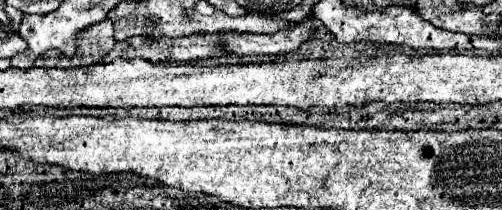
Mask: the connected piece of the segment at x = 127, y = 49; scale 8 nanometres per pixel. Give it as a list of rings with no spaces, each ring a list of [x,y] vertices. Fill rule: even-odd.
[[[202,35],[192,37],[178,37],[178,39],[160,39],[160,41],[146,41],[134,37],[134,43],[116,43],[116,47],[106,55],[106,61],[124,57],[140,57],[148,61],[200,61],[202,59]]]

